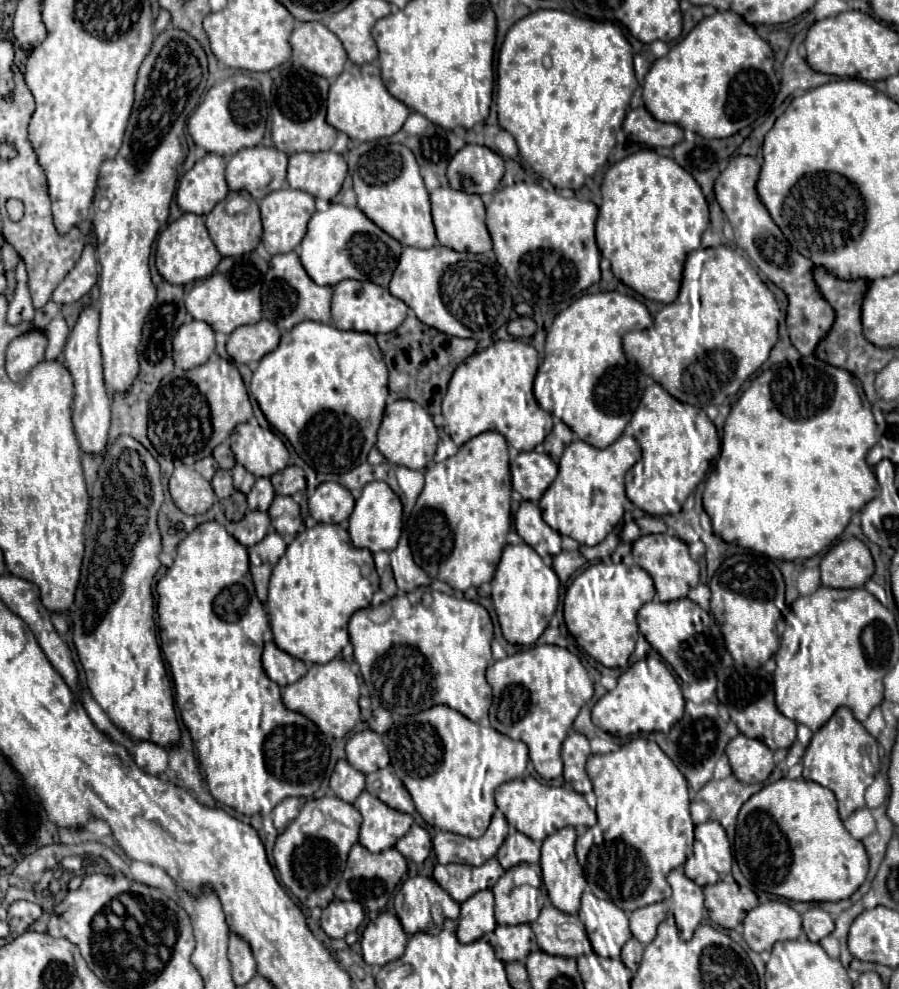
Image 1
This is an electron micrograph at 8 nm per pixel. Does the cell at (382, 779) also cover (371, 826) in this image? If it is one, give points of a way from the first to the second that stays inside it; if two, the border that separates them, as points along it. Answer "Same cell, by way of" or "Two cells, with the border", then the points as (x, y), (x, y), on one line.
Two cells, with the border (366, 791), (374, 794), (381, 802), (387, 804), (389, 808), (403, 814), (413, 815)

